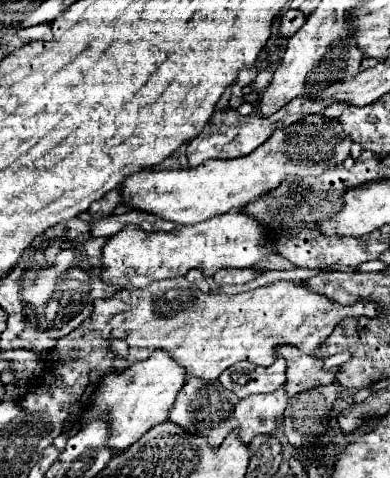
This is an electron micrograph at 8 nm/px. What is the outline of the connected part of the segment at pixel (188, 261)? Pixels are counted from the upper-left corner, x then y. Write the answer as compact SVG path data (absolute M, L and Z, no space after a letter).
M226 213L202 221L202 225L176 227L170 233L146 233L134 225L112 235L102 247L102 281L116 289L144 289L152 281L186 275L190 269L200 269L204 277L212 277L218 269L254 267L270 253L264 245L268 239L262 225L244 213Z

